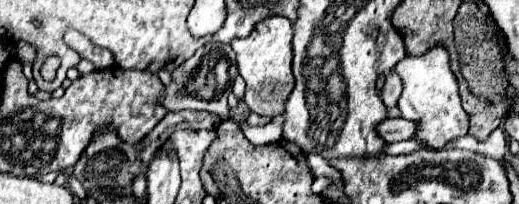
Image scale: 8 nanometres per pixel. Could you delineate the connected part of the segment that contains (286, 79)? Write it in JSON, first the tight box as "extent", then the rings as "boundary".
{"extent":[230,17,294,117],"boundary":[[[268,17],[256,25],[250,37],[234,39],[230,45],[236,53],[238,71],[246,81],[244,101],[258,115],[278,117],[284,113],[284,105],[294,89],[292,75],[292,39],[294,29],[286,17]]]}

